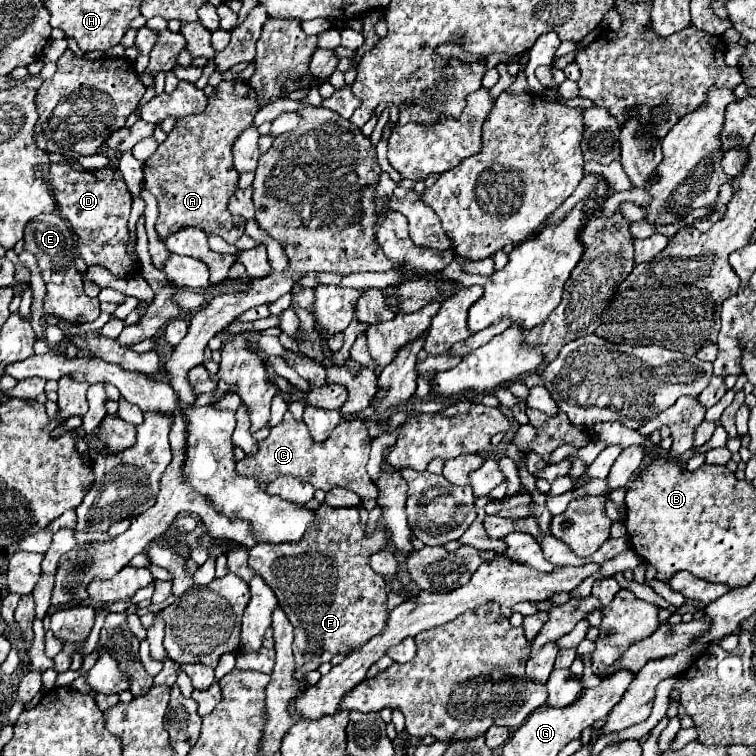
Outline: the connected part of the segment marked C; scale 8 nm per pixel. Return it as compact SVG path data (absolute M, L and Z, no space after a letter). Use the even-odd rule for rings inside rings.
M289 412L283 416L283 422L271 428L271 434L259 442L259 452L251 458L243 458L237 462L239 476L251 476L259 480L259 484L269 484L279 476L293 476L303 482L311 482L317 490L331 490L333 486L345 486L351 488L361 500L377 498L377 490L365 470L365 464L369 460L369 448L371 438L367 432L367 426L363 420L351 420L351 422L339 422L337 428L331 432L331 436L317 444L311 440L309 430L303 422L297 422Z

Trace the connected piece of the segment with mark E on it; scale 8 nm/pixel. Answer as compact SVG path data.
M57 212L43 214L43 216L37 216L35 220L31 220L29 224L25 224L23 242L25 242L25 250L33 252L37 256L43 280L47 284L47 296L43 300L45 312L55 314L69 322L77 322L77 324L97 320L101 314L99 300L85 296L81 274L75 270L75 264L73 264L77 250L75 250L75 236L73 236L71 226Z

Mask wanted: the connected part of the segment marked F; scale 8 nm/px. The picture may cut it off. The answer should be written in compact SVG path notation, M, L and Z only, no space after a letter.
M323 504L315 510L315 522L307 536L299 542L283 542L283 544L257 544L249 548L249 568L253 568L265 584L275 592L279 606L285 610L289 622L295 628L293 652L297 662L303 662L301 668L295 670L295 678L303 678L307 672L317 670L323 662L331 662L335 654L351 654L355 648L361 648L371 640L377 632L383 630L387 622L387 590L383 578L369 566L371 552L387 548L387 532L382 517L377 521L377 530L373 536L365 534L365 526L359 524L359 508L343 506L333 508Z

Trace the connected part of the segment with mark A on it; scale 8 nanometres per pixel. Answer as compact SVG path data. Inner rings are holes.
M229 80L217 86L217 92L209 96L209 104L201 114L177 120L167 140L161 142L155 154L145 162L145 182L159 204L159 220L155 224L159 236L165 238L179 228L195 226L207 234L213 232L221 236L227 244L235 244L243 234L245 220L227 210L227 202L239 180L233 168L231 148L239 132L253 126L259 108L257 92L249 88L249 84Z

